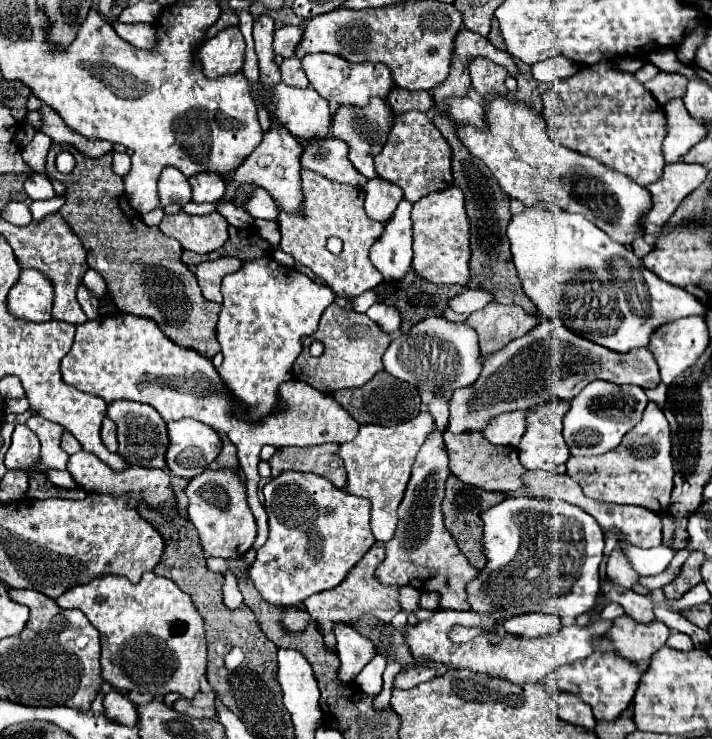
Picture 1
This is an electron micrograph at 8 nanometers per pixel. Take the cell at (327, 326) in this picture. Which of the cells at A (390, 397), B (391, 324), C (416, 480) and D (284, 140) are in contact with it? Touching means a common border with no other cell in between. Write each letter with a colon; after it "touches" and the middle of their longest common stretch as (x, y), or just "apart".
A: touches (359, 386)
B: touches (377, 324)
C: apart
D: apart

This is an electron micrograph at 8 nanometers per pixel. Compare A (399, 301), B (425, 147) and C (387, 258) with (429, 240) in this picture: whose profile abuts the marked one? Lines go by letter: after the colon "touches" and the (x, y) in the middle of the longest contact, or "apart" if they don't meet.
A: touches (433, 282)
B: touches (432, 192)
C: touches (412, 235)

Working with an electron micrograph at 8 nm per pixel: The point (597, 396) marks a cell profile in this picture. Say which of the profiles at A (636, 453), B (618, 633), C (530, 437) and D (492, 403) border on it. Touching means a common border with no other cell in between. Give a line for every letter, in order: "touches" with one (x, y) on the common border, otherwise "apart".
A: touches (621, 440)
B: apart
C: touches (563, 429)
D: touches (609, 382)

